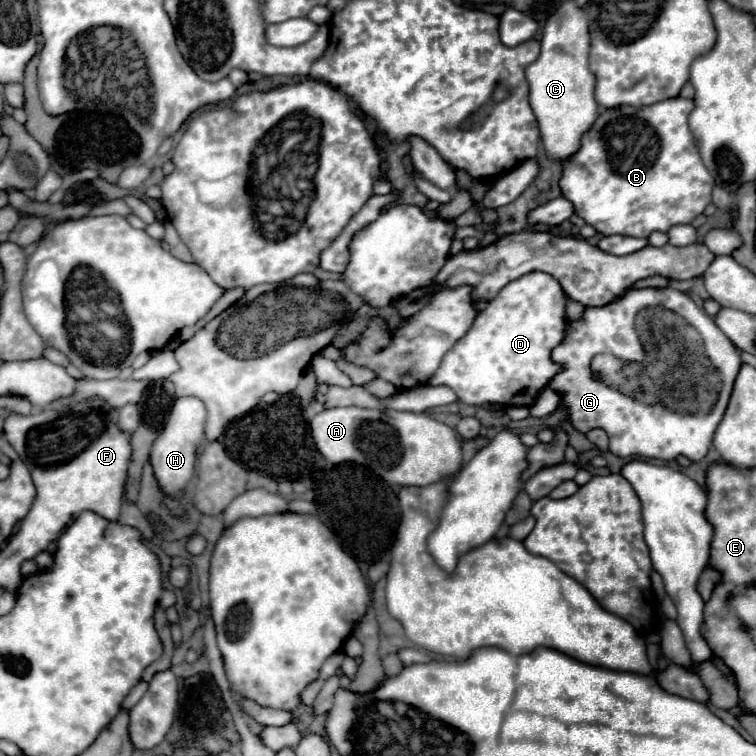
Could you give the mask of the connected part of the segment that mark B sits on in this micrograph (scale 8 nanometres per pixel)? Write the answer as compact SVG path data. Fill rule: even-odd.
M682 97L664 99L646 107L620 105L604 109L580 139L580 149L562 161L560 191L564 199L572 201L574 213L602 235L630 237L648 237L654 231L668 231L672 225L690 223L698 217L710 203L714 181L692 141L688 127L688 113L692 109L694 101Z

